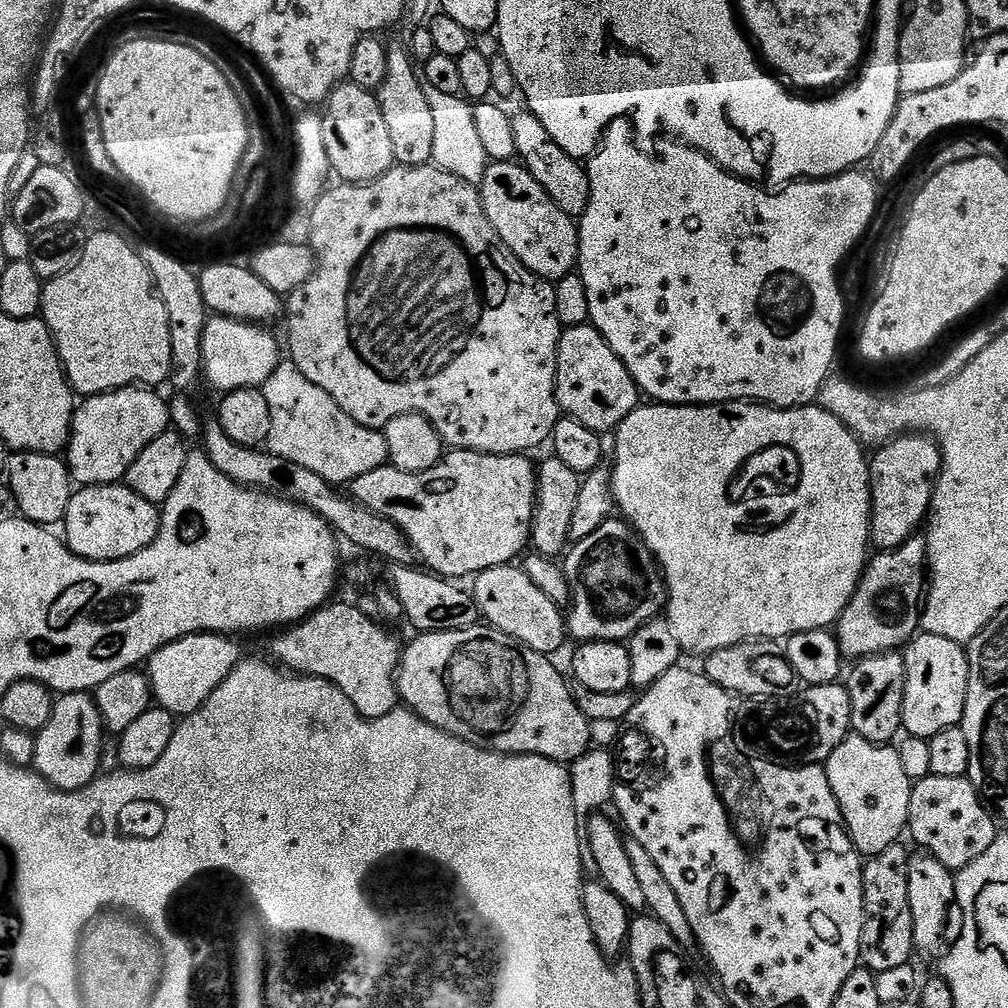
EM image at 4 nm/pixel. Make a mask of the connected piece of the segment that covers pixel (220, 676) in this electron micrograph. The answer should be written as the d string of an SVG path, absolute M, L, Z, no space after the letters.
M196 632L160 648L146 664L155 703L177 718L198 710L240 663L242 653L236 643L235 639L218 636L215 632Z

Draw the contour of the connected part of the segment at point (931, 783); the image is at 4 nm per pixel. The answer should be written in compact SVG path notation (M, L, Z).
M930 775L913 783L907 831L917 849L942 862L942 866L959 870L970 866L978 854L986 854L996 841L998 829L993 813L985 808L983 800L967 776L942 778Z

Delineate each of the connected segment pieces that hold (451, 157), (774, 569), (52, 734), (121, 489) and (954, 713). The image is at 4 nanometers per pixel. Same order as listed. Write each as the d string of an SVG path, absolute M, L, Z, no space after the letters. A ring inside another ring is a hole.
M424 84L426 106L430 106L430 118L434 118L434 154L431 163L454 178L462 178L468 184L479 184L490 163L486 150L474 126L473 105L463 95L451 96L434 90L434 86Z
M731 400L724 404L661 404L648 402L637 406L615 429L616 436L616 461L610 464L612 473L612 499L619 515L639 536L641 542L652 551L652 557L660 565L666 589L666 619L670 630L674 630L674 638L678 638L681 653L693 652L696 656L707 658L712 653L729 648L735 644L756 642L780 642L799 632L810 630L831 629L836 621L846 610L850 598L864 573L864 565L870 559L870 541L872 538L872 491L869 481L869 457L864 457L865 449L861 441L849 430L834 414L819 406L804 407L804 468L812 468L812 492L804 492L804 496L816 496L816 512L796 512L784 528L776 528L776 532L752 532L748 524L748 516L756 512L756 508L724 508L724 495L730 491L730 485L737 479L732 473L732 468L744 460L744 456L752 456L760 444L772 444L782 436L794 446L794 408L787 408L785 412L778 407L763 403L753 402L749 408L740 408L740 400Z
M69 692L61 695L53 703L50 722L46 722L44 729L36 736L35 771L46 783L62 792L76 792L79 788L85 788L96 779L101 771L100 755L104 752L104 736L106 737L104 721L100 719L98 706L89 693Z
M127 483L94 484L81 487L73 491L70 498L70 506L66 510L62 521L63 539L70 551L75 556L81 556L83 560L125 560L150 546L160 529L161 509L152 504L146 498L142 498Z
M921 631L912 637L903 649L906 678L904 679L904 701L902 702L902 728L909 736L930 741L942 730L957 727L964 719L966 694L970 686L970 666L965 645L950 638L938 638L938 634Z

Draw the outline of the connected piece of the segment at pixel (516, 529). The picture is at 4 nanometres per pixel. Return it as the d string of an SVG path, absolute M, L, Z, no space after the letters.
M452 450L430 470L403 472L391 466L370 470L370 474L352 481L350 496L357 504L397 524L429 573L445 578L471 577L494 566L513 563L515 556L529 547L532 513L538 503L538 472L528 459L524 454L491 456L489 452Z

